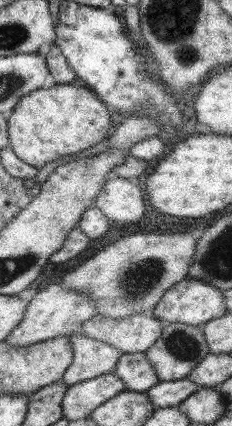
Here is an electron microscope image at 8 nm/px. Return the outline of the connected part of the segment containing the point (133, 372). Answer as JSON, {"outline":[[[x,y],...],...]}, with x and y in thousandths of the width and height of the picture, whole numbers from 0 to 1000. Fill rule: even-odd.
{"outline":[[[621,826],[522,831],[478,876],[517,887],[534,913],[586,923],[638,918],[685,897]]]}

